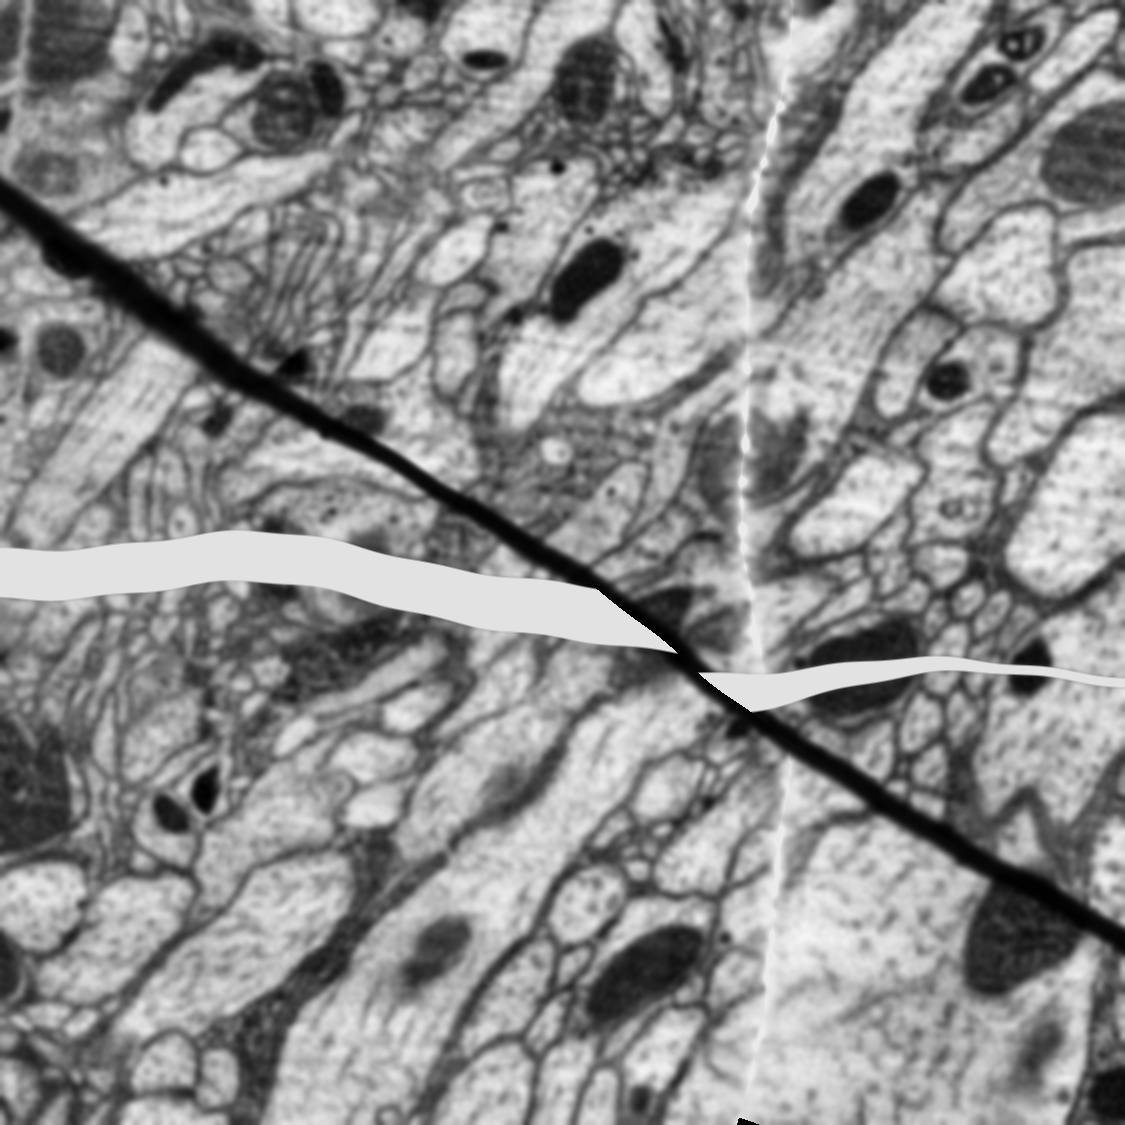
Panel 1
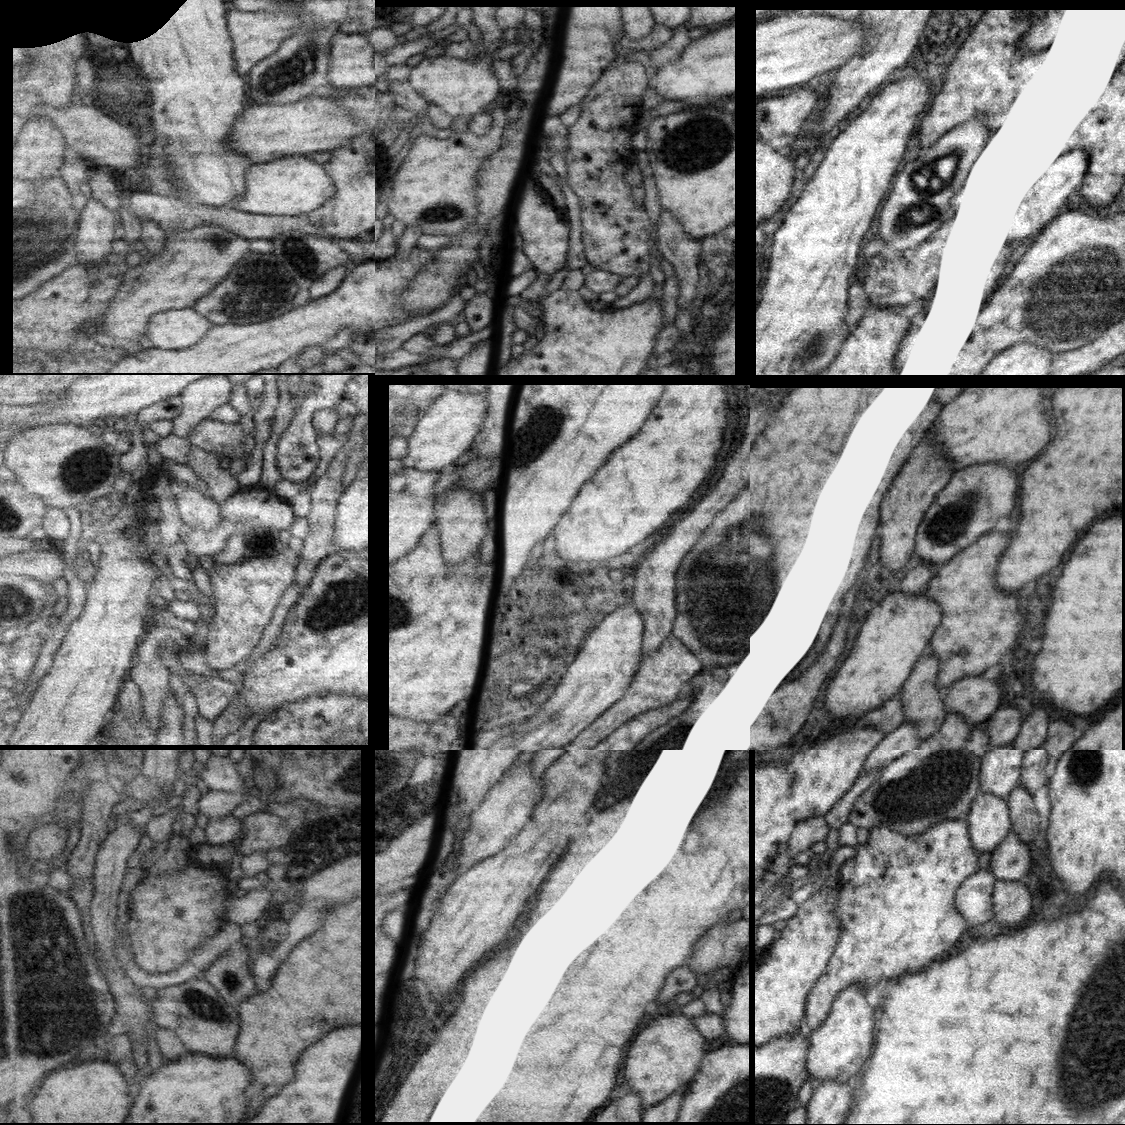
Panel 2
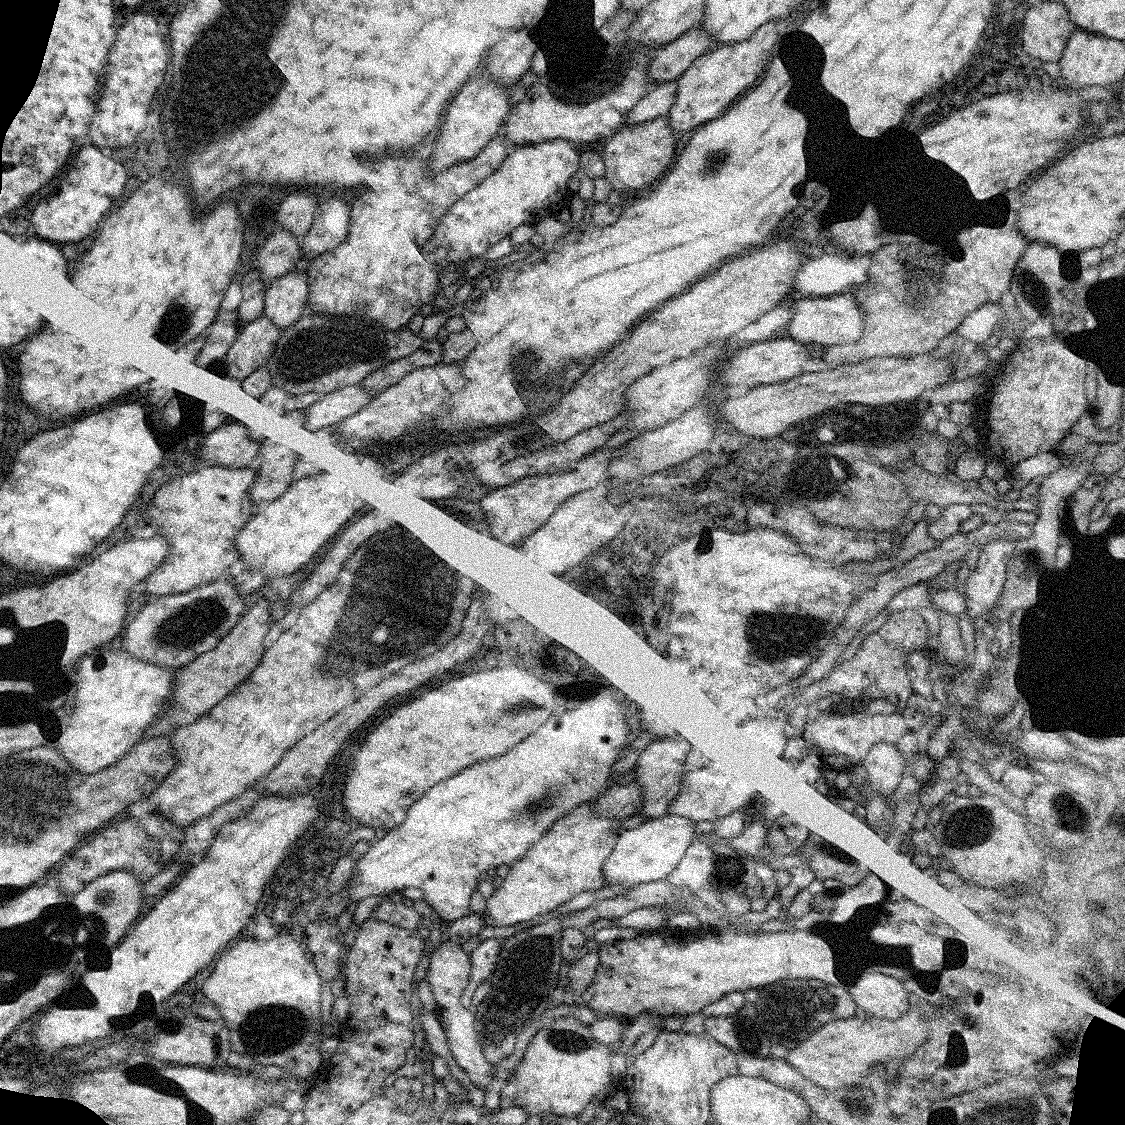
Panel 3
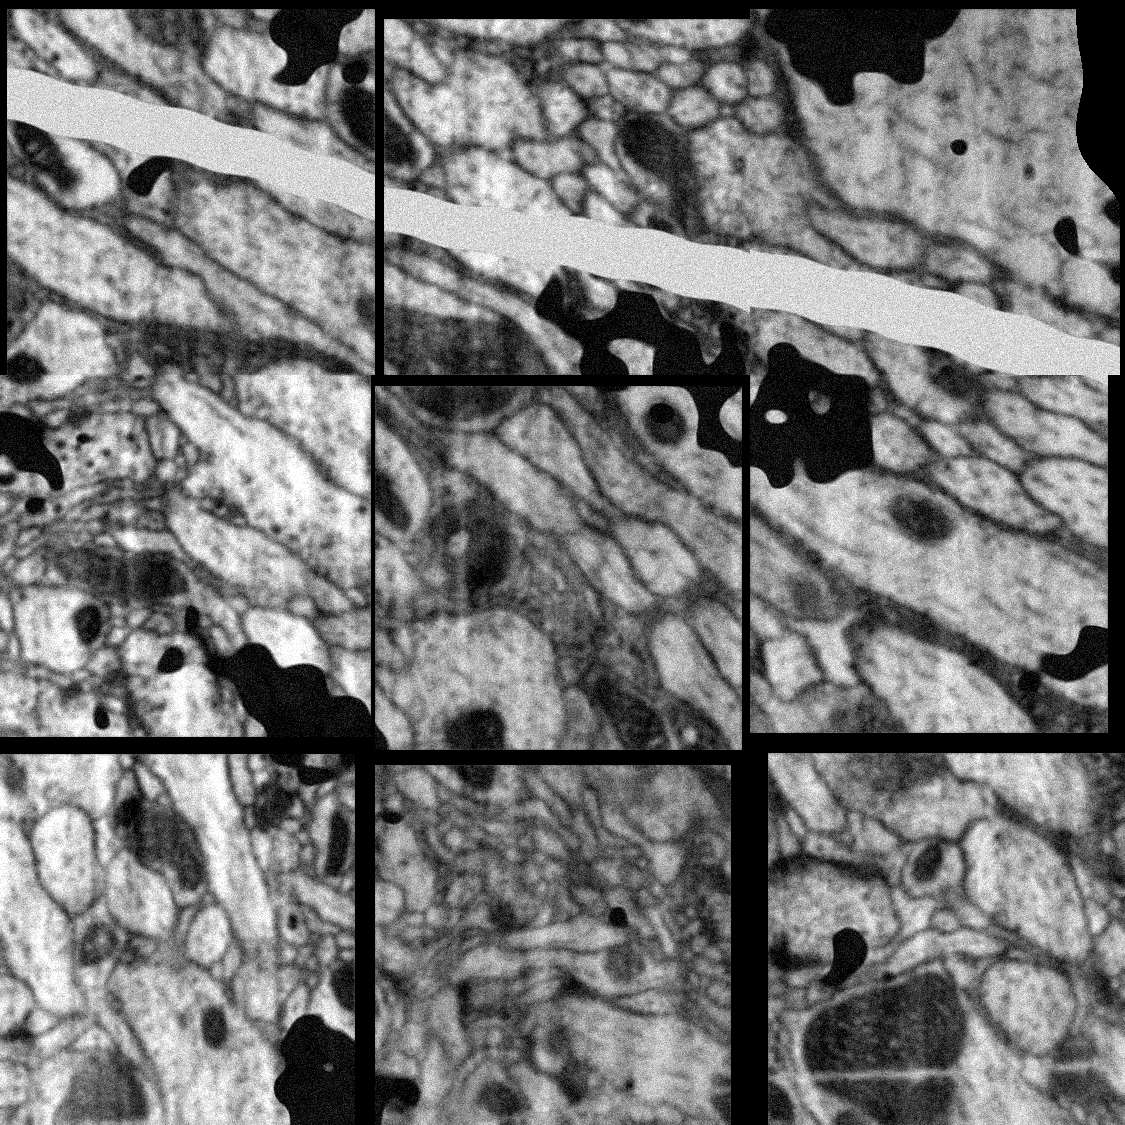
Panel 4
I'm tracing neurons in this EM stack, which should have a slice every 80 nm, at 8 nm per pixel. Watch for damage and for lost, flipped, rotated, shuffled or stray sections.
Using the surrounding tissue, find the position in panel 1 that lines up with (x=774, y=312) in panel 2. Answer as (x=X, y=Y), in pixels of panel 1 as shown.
(x=842, y=158)

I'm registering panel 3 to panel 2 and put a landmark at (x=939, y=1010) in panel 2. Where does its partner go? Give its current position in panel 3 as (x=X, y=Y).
(x=388, y=99)

